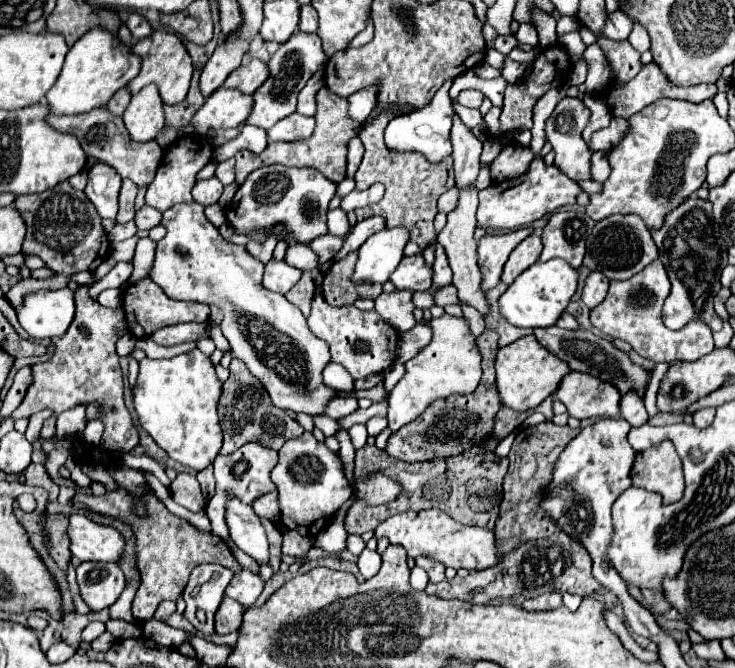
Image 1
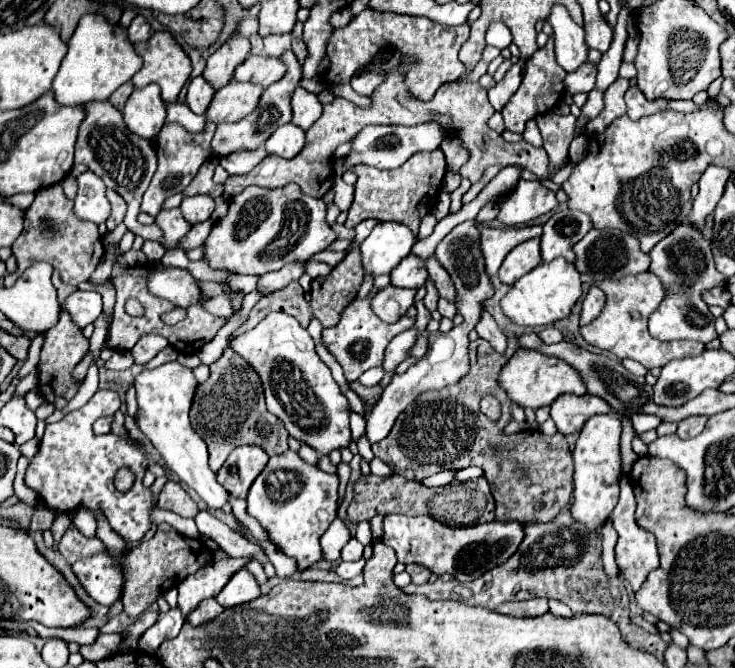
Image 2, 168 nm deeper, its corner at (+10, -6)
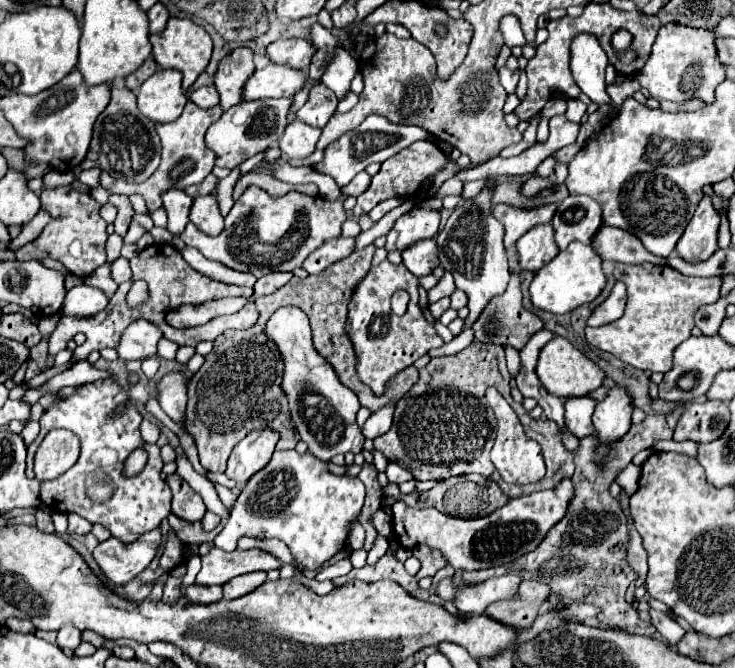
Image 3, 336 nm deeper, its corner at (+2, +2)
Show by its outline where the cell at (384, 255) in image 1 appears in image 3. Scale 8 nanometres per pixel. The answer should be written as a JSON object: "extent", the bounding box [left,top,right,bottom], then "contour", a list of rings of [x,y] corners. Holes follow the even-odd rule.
{"extent":[386,208,440,250],"contour":[[[414,208],[412,212],[400,216],[386,236],[386,250],[406,250],[418,240],[434,238],[440,224],[440,212],[428,208]]]}

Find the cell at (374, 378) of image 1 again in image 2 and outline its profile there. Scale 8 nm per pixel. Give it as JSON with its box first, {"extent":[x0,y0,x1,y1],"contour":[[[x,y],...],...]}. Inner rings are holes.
{"extent":[358,367,384,386],"contour":[[[375,367],[367,370],[360,376],[358,381],[364,386],[374,386],[378,384],[384,376],[382,367]]]}

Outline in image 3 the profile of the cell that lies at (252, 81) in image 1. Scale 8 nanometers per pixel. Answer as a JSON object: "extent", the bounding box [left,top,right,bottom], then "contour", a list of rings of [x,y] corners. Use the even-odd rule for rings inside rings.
{"extent":[266,38,316,70],"contour":[[[292,38],[292,40],[276,40],[276,42],[268,44],[266,56],[274,64],[286,64],[290,68],[304,70],[310,64],[314,50],[316,48],[312,48],[312,44],[308,40]]]}

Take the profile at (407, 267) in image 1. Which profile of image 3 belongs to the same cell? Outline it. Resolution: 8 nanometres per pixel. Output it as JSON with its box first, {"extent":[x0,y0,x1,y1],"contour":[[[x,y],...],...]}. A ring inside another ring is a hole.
{"extent":[402,240,440,276],"contour":[[[420,240],[416,246],[408,248],[402,252],[404,266],[414,274],[414,276],[428,276],[440,262],[438,262],[438,248],[436,240]]]}

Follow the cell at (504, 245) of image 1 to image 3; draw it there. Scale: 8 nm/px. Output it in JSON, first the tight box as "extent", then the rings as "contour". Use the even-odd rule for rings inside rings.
{"extent":[494,204,556,250],"contour":[[[506,204],[494,206],[494,218],[498,222],[502,222],[502,226],[506,230],[504,232],[506,250],[512,248],[516,244],[516,240],[520,236],[524,236],[530,228],[550,222],[554,212],[556,212],[556,204],[548,204],[548,206],[540,206],[540,208],[532,208],[532,210],[520,210],[520,208],[512,208]]]}

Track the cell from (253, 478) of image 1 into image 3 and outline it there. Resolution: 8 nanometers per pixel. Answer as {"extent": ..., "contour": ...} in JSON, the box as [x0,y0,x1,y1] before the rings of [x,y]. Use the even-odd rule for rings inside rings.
{"extent":[226,430,278,488],"contour":[[[252,430],[242,442],[234,446],[226,476],[236,480],[238,486],[244,488],[246,482],[270,462],[278,438],[278,432],[272,430]]]}

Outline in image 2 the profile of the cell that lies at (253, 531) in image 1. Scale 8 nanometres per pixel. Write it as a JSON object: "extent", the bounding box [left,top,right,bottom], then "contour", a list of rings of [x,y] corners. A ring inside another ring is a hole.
{"extent":[136,362,228,508],"contour":[[[168,362],[160,368],[146,370],[136,378],[136,396],[138,396],[138,426],[150,438],[154,448],[162,454],[168,468],[178,474],[182,482],[196,490],[196,494],[210,506],[222,508],[228,502],[228,492],[218,484],[216,474],[208,468],[208,450],[204,440],[192,430],[188,410],[196,390],[196,378],[190,368]]]}

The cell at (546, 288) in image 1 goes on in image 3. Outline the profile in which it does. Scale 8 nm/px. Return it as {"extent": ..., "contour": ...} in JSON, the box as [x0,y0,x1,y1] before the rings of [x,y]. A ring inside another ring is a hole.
{"extent":[530,244,606,314],"contour":[[[570,244],[566,250],[558,252],[554,260],[534,272],[534,280],[530,284],[530,300],[536,308],[552,312],[552,314],[568,314],[582,304],[592,302],[606,284],[606,276],[602,274],[602,260],[592,252],[586,244]]]}

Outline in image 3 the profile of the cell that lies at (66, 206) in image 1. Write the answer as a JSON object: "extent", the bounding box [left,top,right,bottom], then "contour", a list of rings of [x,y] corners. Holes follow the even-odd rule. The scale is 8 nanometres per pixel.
{"extent":[16,186,108,278],"contour":[[[72,186],[46,188],[40,192],[40,200],[42,200],[42,210],[46,210],[52,216],[52,220],[38,234],[38,238],[16,250],[16,258],[20,262],[26,262],[26,260],[42,260],[48,256],[60,260],[72,274],[80,278],[90,276],[98,266],[106,262],[108,234],[106,234],[106,222],[98,212],[100,204],[90,194],[76,192]]]}

